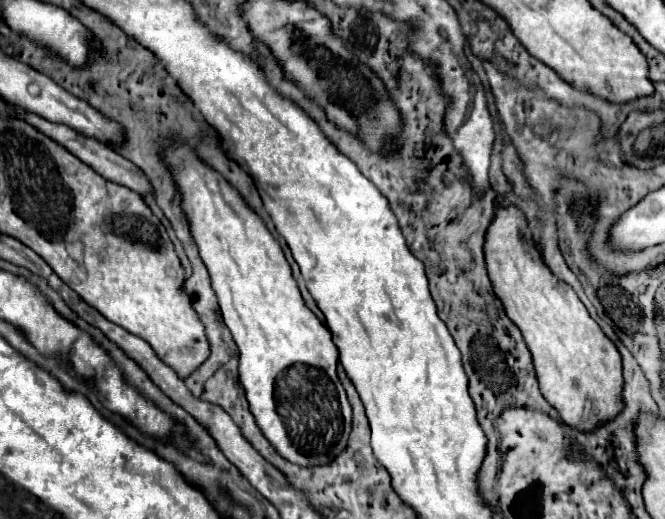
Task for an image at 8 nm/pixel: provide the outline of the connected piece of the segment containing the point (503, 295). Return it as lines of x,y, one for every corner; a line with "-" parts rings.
496,208
496,218
492,220
484,236
484,256
496,296
502,300
508,318
520,328
526,338
544,398
560,412
560,418
572,428
592,430
598,426
600,420
612,420
622,410
620,390
624,380
620,352
616,350
612,340
600,330
600,326
590,318
586,306
580,302
572,286
558,280
554,272
546,266
542,252
536,248
528,222
518,208

